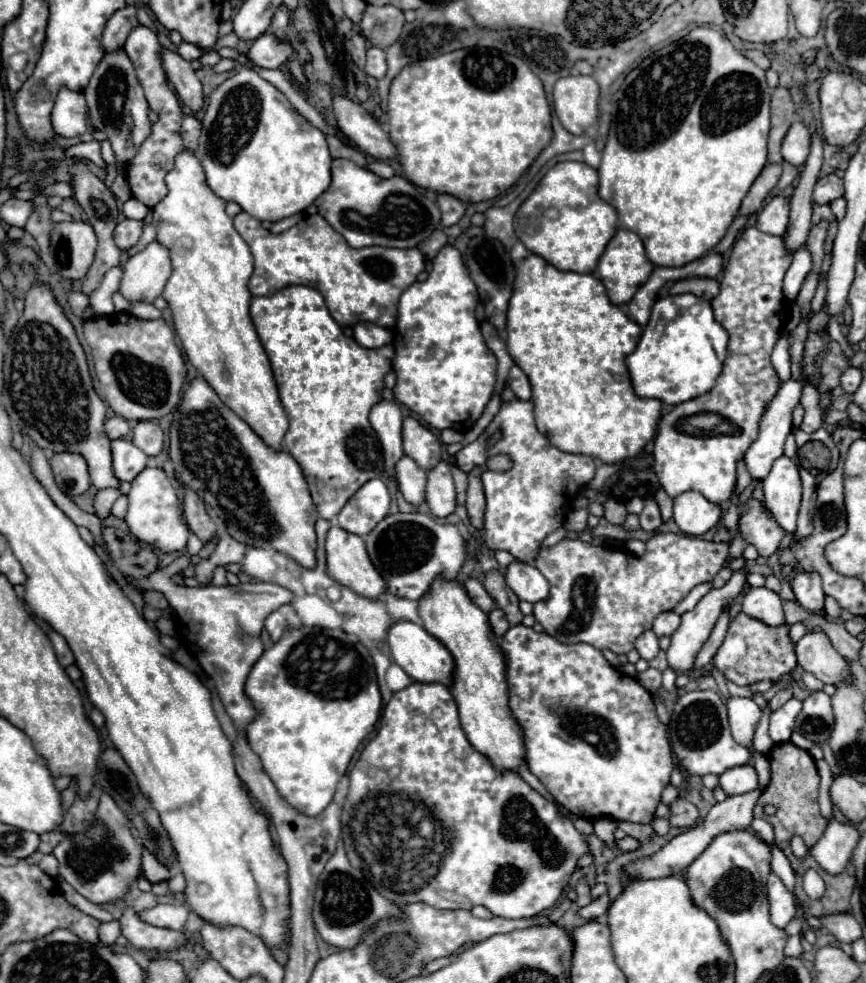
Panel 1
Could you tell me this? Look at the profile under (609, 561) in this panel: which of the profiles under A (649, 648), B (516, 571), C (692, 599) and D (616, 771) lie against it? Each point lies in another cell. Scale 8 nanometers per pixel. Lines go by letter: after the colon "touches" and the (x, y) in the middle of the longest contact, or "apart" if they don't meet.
A: touches (639, 635)
B: touches (547, 581)
C: touches (690, 591)
D: touches (572, 643)

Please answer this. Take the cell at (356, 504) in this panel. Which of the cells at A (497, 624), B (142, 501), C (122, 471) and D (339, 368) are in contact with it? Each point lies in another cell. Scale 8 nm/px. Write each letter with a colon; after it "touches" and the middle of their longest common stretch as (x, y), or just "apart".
A: apart
B: apart
C: apart
D: touches (355, 492)

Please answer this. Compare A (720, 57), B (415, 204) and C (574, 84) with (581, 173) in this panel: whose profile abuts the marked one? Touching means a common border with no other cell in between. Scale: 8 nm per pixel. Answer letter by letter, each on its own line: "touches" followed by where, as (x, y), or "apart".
A: touches (605, 200)
B: apart
C: apart

